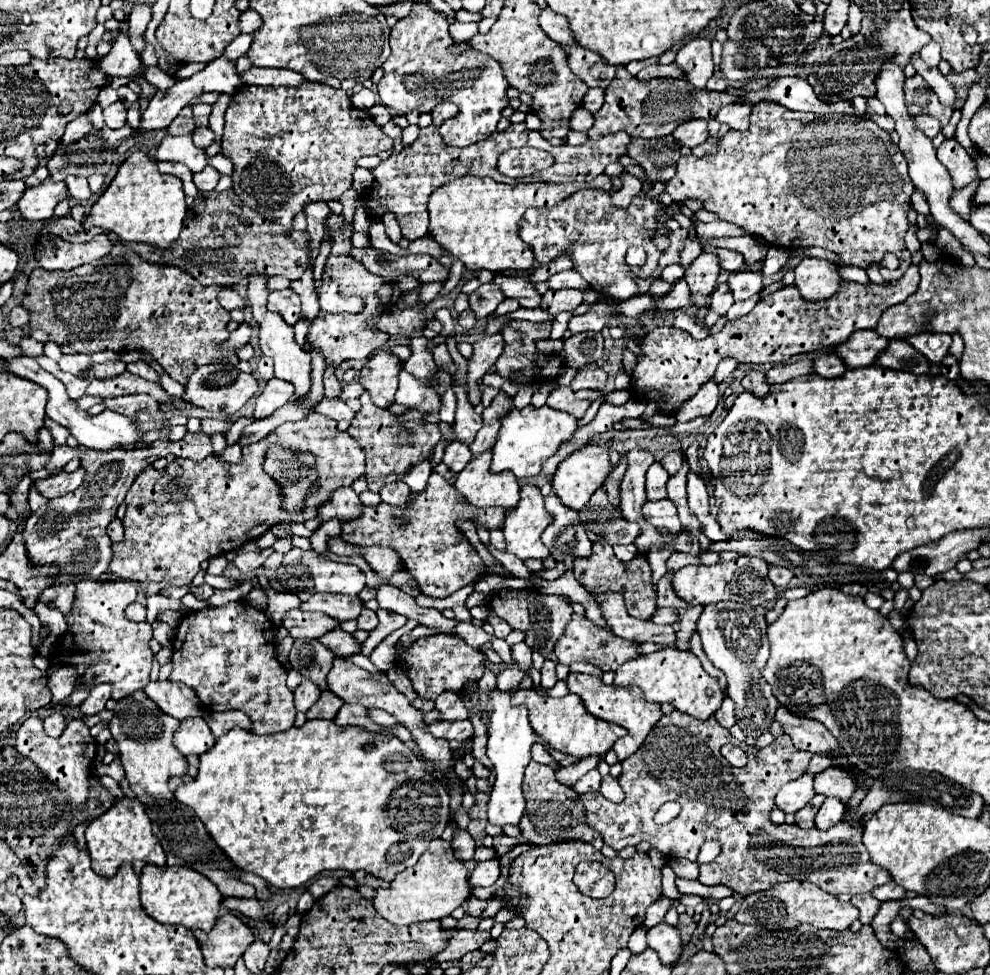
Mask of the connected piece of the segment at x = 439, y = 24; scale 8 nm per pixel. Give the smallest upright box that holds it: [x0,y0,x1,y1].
[377,4,509,148]

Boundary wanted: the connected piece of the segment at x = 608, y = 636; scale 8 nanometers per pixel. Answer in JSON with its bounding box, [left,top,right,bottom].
[555,620,639,670]

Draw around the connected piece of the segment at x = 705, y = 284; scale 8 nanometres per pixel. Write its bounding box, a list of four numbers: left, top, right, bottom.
[685,254,721,306]

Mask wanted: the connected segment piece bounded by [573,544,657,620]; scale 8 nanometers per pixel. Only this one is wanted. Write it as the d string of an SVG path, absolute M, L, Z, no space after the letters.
M595 544L593 554L589 558L577 560L577 564L573 566L573 572L575 572L577 580L583 584L583 588L589 590L591 594L593 592L595 594L597 592L619 592L625 598L629 616L633 616L633 618L649 620L653 616L653 612L657 610L657 604L655 604L657 594L655 594L655 586L651 582L651 566L645 556L635 556L631 562L621 562L613 554L613 548L609 544Z

